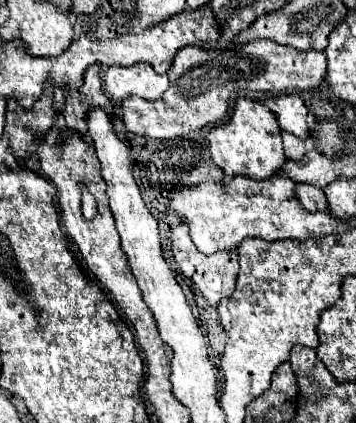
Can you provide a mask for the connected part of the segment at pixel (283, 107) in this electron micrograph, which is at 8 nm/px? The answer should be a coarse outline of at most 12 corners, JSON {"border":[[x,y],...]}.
{"border":[[298,95],[262,99],[280,129],[308,139],[308,109]]}

